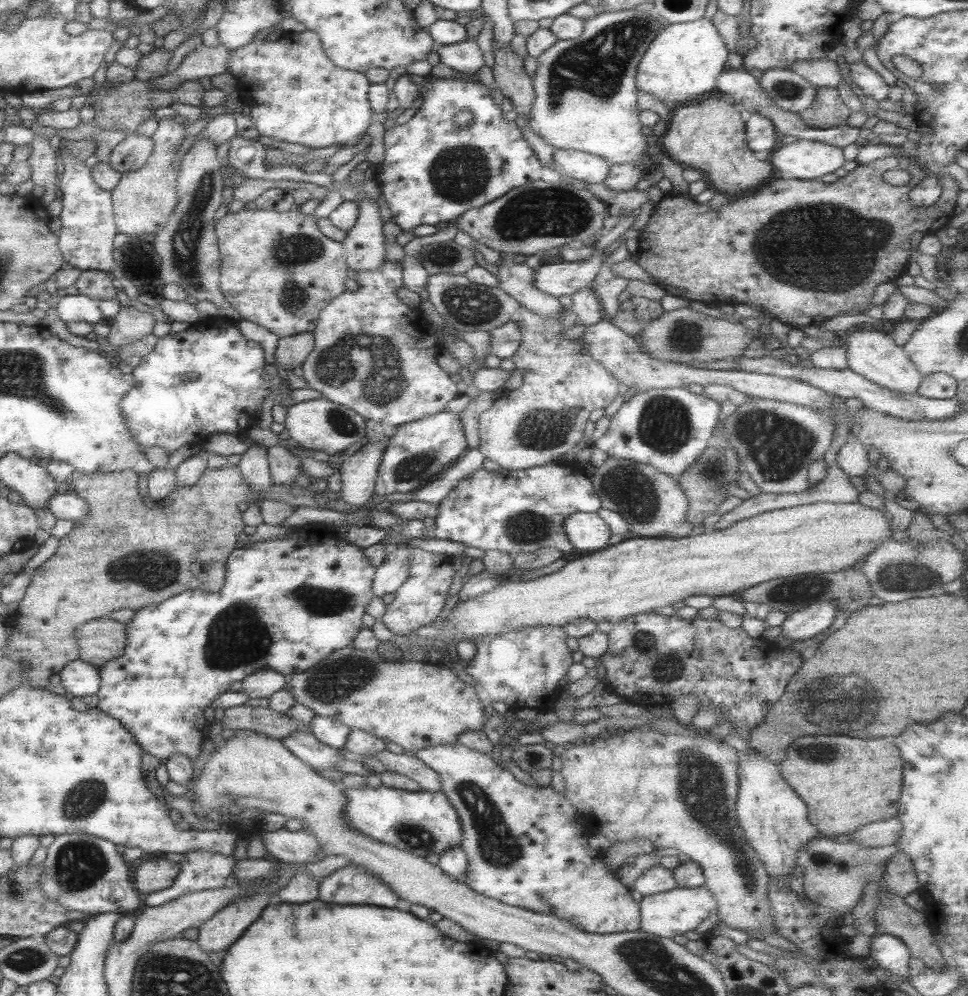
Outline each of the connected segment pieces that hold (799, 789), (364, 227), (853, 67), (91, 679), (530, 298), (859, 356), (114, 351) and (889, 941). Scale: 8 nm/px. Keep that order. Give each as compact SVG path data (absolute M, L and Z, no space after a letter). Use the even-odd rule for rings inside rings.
M807 735L787 746L787 756L780 763L782 778L806 802L808 818L823 836L848 835L861 826L898 815L903 762L890 740Z
M367 196L359 198L359 213L355 225L342 241L347 266L356 272L379 269L386 261L386 240L382 233L382 216L379 205Z
M863 60L849 65L850 80L862 90L865 97L876 100L878 103L889 99L890 85L882 79L880 73L868 67Z
M80 659L70 662L59 673L61 684L78 698L92 696L101 688L101 673L98 670L100 668Z
M503 259L498 267L499 287L521 306L542 318L556 318L563 312L563 306L555 296L536 288L534 269L510 259Z
M862 325L847 330L842 337L847 350L848 369L898 395L916 395L923 374L916 368L902 346L898 346L894 339L888 336L888 332Z
M121 307L119 313L114 318L107 321L110 327L110 333L106 337L106 344L101 345L102 353L106 356L113 356L119 359L119 348L126 344L132 344L147 334L152 333L156 322L152 313L140 312L137 309L126 309Z
M889 934L873 935L870 942L869 955L882 968L898 976L908 976L908 962L911 950L897 936Z

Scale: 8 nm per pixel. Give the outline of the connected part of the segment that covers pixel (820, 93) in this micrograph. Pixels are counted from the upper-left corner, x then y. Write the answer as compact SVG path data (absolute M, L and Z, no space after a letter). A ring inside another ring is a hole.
M817 87L814 102L810 108L798 113L798 117L810 127L828 129L846 124L850 114L837 88Z

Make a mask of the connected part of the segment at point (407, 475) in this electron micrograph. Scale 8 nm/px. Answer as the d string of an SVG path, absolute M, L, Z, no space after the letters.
M442 411L401 424L388 433L388 442L378 467L375 494L413 492L448 470L468 449L458 414Z

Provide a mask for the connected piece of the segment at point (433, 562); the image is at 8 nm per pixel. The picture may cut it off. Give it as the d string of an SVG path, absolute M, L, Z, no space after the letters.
M409 545L407 551L409 578L406 578L406 582L398 588L392 604L386 606L384 617L380 619L394 635L403 635L424 626L431 626L440 616L449 598L448 592L456 574L456 570L452 568L451 557L448 555L424 551Z

